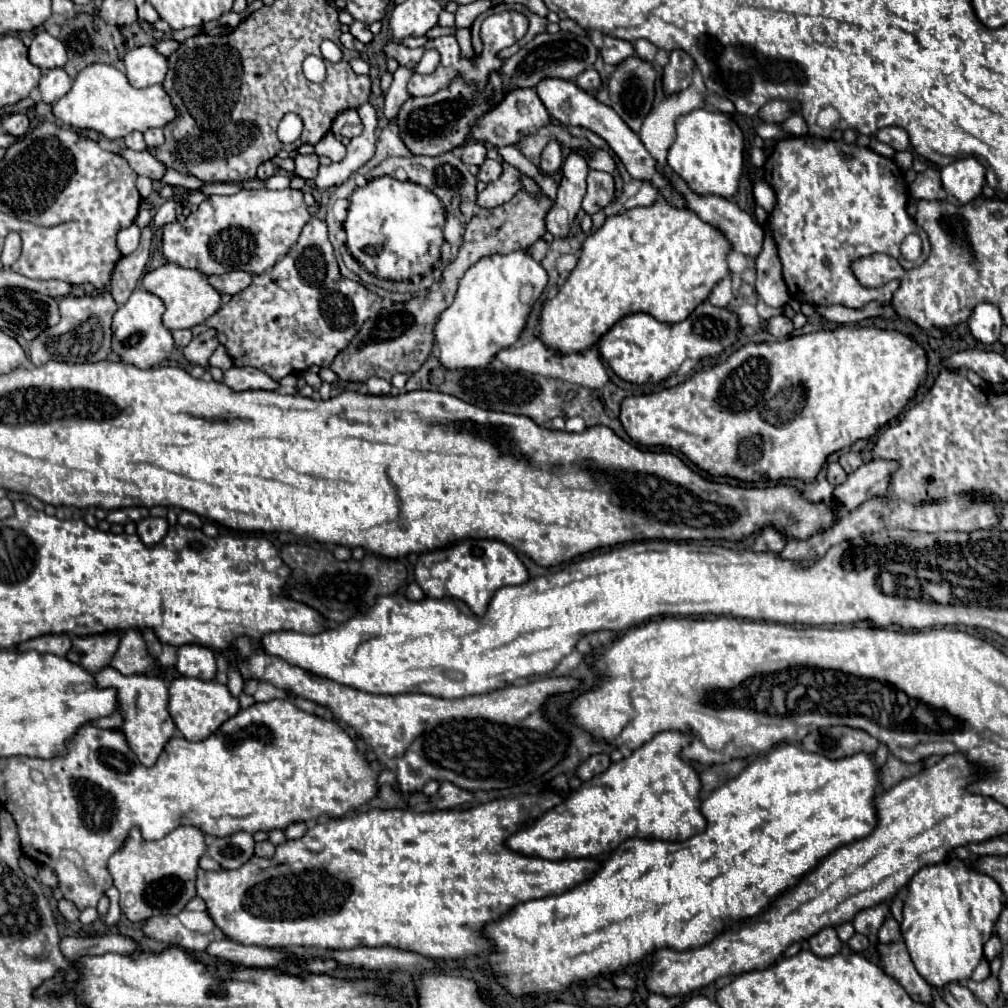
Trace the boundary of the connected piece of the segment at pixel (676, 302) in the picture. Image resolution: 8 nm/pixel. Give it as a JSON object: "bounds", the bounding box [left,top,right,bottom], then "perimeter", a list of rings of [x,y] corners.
{"bounds":[541,198,733,354],"perimeter":[[[659,198],[651,206],[637,206],[607,218],[601,230],[587,236],[581,250],[583,252],[575,270],[569,274],[559,292],[545,302],[541,312],[541,342],[565,354],[581,352],[593,346],[617,320],[631,312],[647,312],[669,324],[685,320],[709,298],[711,290],[731,274],[727,254],[733,248],[721,230],[699,220],[691,208],[677,208],[665,198]]]}

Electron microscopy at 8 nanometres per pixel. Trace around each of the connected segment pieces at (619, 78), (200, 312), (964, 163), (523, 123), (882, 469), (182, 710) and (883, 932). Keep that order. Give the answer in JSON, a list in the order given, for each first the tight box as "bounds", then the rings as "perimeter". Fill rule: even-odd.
[{"bounds":[609,56,655,132],"perimeter":[[[635,56],[623,60],[609,80],[609,98],[611,108],[623,118],[623,122],[633,132],[639,132],[655,98],[653,64]]]},{"bounds":[143,262,221,330],"perimeter":[[[167,262],[167,264],[147,272],[143,276],[143,286],[147,292],[159,296],[165,302],[167,310],[163,314],[163,324],[169,330],[193,328],[195,324],[203,324],[203,320],[207,320],[209,316],[213,316],[221,308],[219,290],[215,290],[209,284],[207,274],[203,274],[201,270],[195,270],[195,268],[183,268],[183,266]]]},{"bounds":[941,158,985,206],"perimeter":[[[961,158],[941,168],[941,182],[947,192],[947,202],[963,206],[981,194],[985,184],[983,166],[975,158]]]},{"bounds":[471,88,551,146],"perimeter":[[[515,88],[509,90],[497,106],[493,106],[491,110],[487,110],[477,118],[475,126],[471,128],[471,136],[481,138],[481,142],[489,142],[493,146],[513,146],[519,142],[523,134],[537,132],[539,128],[549,124],[549,120],[551,120],[549,112],[545,110],[543,102],[539,100],[533,88]],[[497,128],[503,128],[503,136],[497,136]]]},{"bounds":[833,460,897,510],"perimeter":[[[871,460],[859,466],[841,486],[835,488],[833,500],[839,502],[841,510],[855,510],[871,498],[883,498],[889,488],[889,478],[897,468],[897,460]]]},{"bounds":[169,678,239,742],"perimeter":[[[177,678],[169,686],[169,712],[175,720],[177,730],[193,742],[209,738],[219,726],[239,712],[239,700],[227,690],[225,684],[217,680],[199,680],[199,678]]]},{"bounds":[879,914,901,942],"perimeter":[[[889,914],[879,930],[879,940],[887,940],[887,942],[895,942],[895,940],[901,940],[901,928],[899,928],[899,922]]]}]

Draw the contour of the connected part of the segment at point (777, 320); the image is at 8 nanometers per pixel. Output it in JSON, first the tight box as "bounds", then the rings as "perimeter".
{"bounds":[765,316,795,338],"perimeter":[[[773,316],[767,320],[767,328],[765,328],[771,336],[775,338],[785,338],[785,336],[791,336],[791,332],[795,330],[793,328],[793,322],[787,318],[787,316]]]}

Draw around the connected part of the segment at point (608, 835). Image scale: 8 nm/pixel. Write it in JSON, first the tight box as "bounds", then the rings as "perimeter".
{"bounds":[505,732,705,860],"perimeter":[[[659,732],[649,742],[633,750],[631,756],[621,762],[613,762],[605,772],[583,782],[573,790],[559,806],[547,810],[531,826],[521,828],[505,840],[505,846],[523,856],[537,856],[545,860],[565,860],[565,858],[597,858],[603,852],[615,850],[627,838],[651,838],[665,842],[683,842],[705,828],[705,820],[699,812],[699,776],[697,772],[679,758],[683,746],[689,744],[689,736],[681,732]]]}

